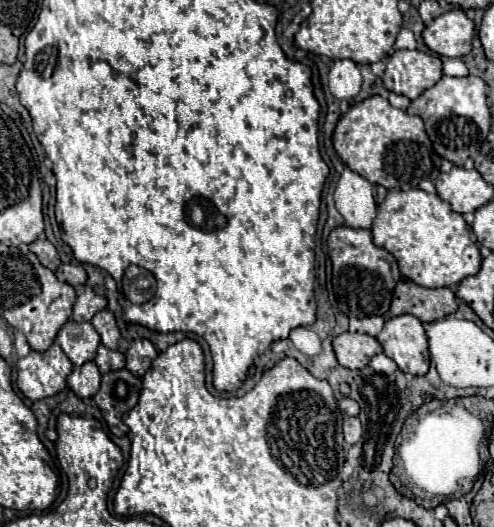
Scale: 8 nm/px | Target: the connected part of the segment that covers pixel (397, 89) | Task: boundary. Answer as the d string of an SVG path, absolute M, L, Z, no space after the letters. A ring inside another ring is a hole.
M400 49L388 57L382 81L388 91L416 99L422 91L434 87L440 77L442 61L438 55Z

